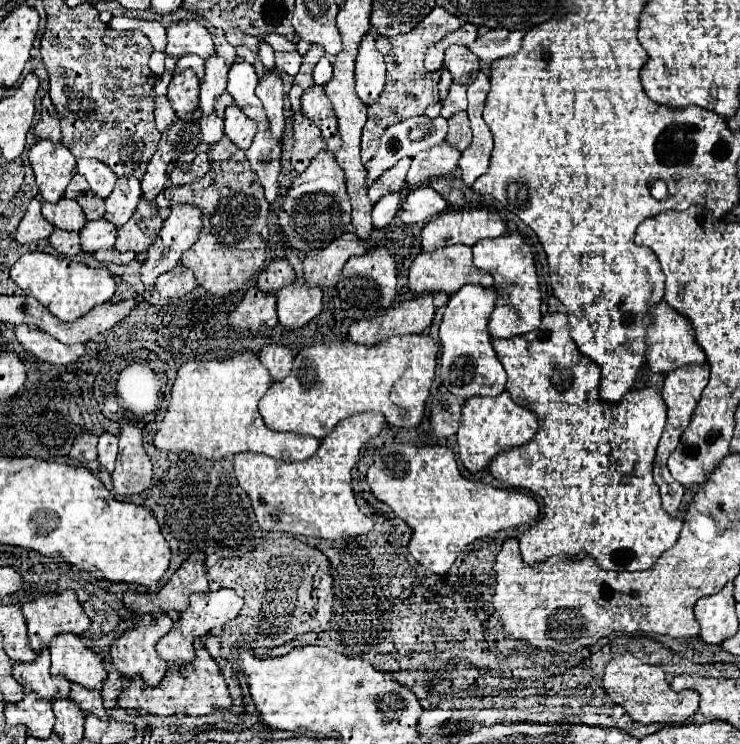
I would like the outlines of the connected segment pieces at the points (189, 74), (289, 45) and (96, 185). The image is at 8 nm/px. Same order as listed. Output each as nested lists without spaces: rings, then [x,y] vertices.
[[[184,70],[176,74],[168,86],[168,100],[176,110],[176,116],[182,120],[192,120],[194,112],[198,110],[198,94],[200,82],[194,70]]]
[[[272,34],[270,38],[266,38],[266,42],[274,48],[274,50],[284,50],[284,52],[294,52],[296,50],[296,44],[294,42],[290,42],[290,40],[286,40],[284,36],[278,36],[278,34]]]
[[[78,158],[78,174],[86,178],[92,192],[98,194],[100,198],[108,198],[118,180],[116,174],[106,164],[94,158]]]

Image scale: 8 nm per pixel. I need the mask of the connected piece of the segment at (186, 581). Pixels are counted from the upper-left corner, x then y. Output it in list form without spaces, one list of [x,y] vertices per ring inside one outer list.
[[[194,552],[194,556],[190,556],[158,592],[126,592],[122,602],[128,610],[138,614],[166,614],[170,610],[184,612],[188,606],[188,598],[194,592],[208,592],[208,578],[204,572],[202,552]]]

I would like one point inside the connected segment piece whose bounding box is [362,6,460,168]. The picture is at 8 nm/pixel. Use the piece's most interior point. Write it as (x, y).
(410, 88)

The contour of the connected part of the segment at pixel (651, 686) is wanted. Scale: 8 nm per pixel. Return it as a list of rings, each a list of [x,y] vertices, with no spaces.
[[[620,654],[614,660],[610,660],[604,668],[602,682],[604,682],[606,694],[612,698],[612,702],[624,706],[624,710],[628,712],[628,716],[634,722],[642,722],[642,724],[654,724],[654,722],[674,724],[676,722],[676,724],[682,724],[698,712],[698,702],[700,702],[698,692],[694,692],[694,690],[674,692],[670,688],[670,684],[666,682],[660,666],[636,664],[636,658],[632,658],[632,654]]]

